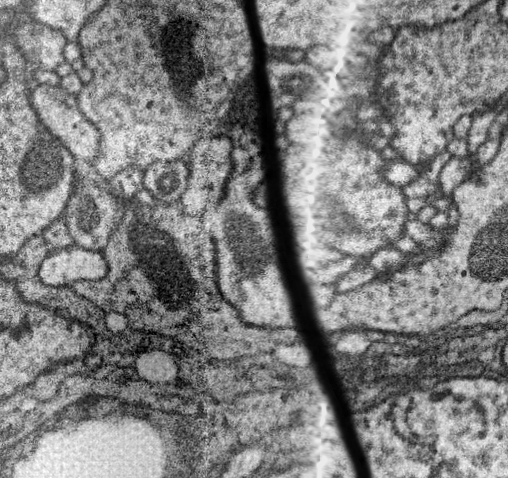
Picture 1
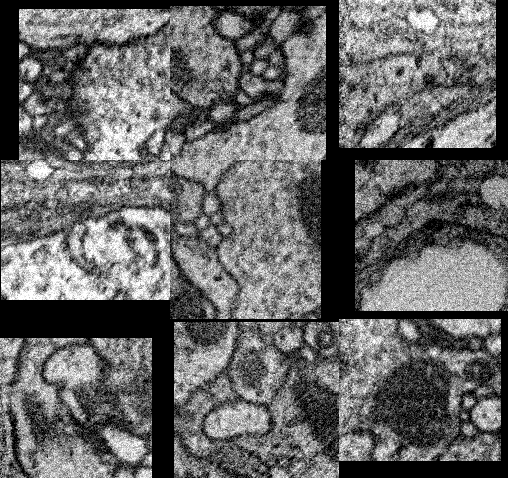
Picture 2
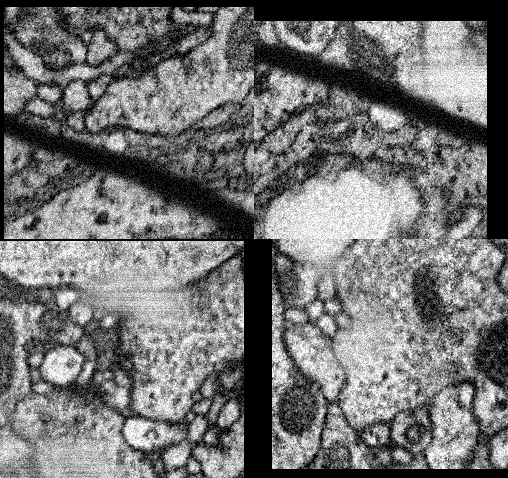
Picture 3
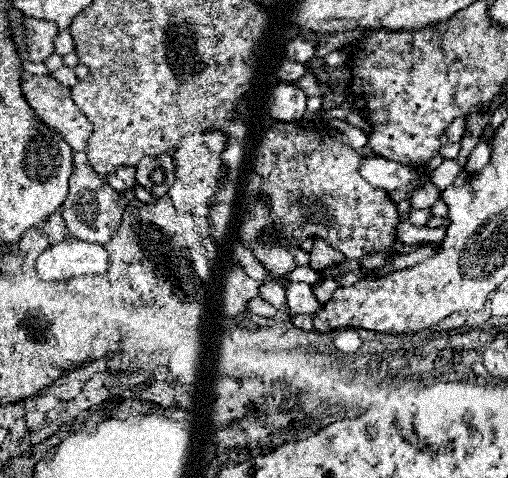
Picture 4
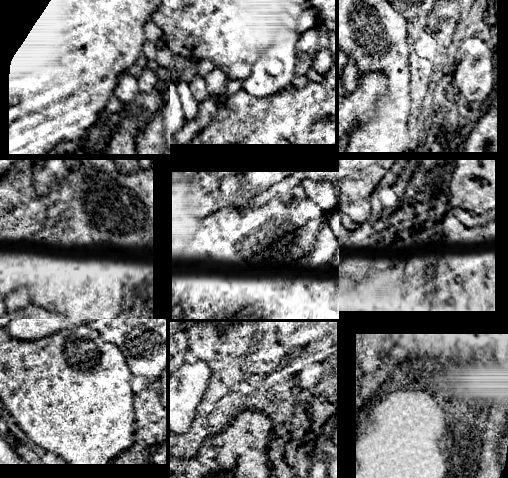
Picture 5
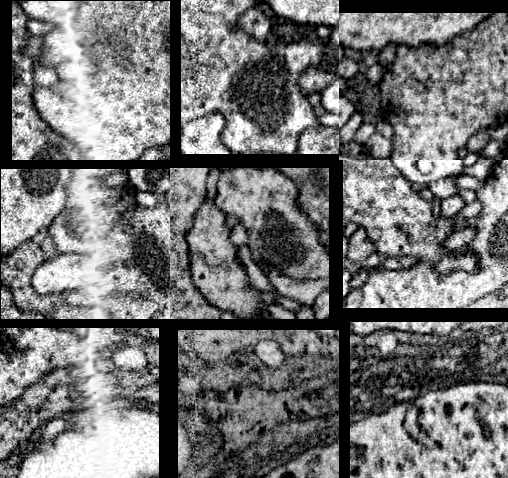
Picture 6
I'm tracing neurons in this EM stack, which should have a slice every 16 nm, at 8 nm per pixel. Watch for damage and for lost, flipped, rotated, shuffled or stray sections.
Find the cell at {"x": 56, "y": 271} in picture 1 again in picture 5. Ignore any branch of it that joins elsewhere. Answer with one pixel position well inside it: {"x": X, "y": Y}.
{"x": 181, "y": 398}

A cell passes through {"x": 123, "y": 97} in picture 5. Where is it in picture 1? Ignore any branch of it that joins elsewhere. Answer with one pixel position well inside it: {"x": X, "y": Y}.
{"x": 321, "y": 57}

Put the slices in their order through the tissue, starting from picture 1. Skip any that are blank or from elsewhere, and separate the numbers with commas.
1, 2, 4, 3, 6, 5

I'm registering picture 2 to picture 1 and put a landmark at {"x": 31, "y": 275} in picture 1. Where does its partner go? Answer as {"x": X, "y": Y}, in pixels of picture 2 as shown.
{"x": 196, "y": 429}

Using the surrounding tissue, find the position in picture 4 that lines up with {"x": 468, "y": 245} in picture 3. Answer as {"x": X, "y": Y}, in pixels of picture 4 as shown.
{"x": 228, "y": 7}

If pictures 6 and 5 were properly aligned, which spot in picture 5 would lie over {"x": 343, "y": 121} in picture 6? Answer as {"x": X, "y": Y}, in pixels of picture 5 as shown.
{"x": 177, "y": 103}

